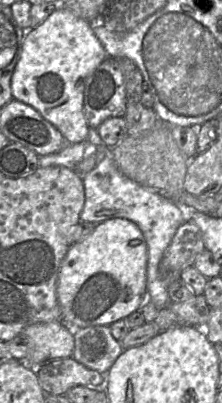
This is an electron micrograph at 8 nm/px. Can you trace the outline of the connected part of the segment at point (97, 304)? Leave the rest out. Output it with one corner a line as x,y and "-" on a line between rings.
111,218
95,225
81,241
71,244
59,269
57,298
62,321
71,328
106,325
124,319
146,301
147,247
140,229
128,219

